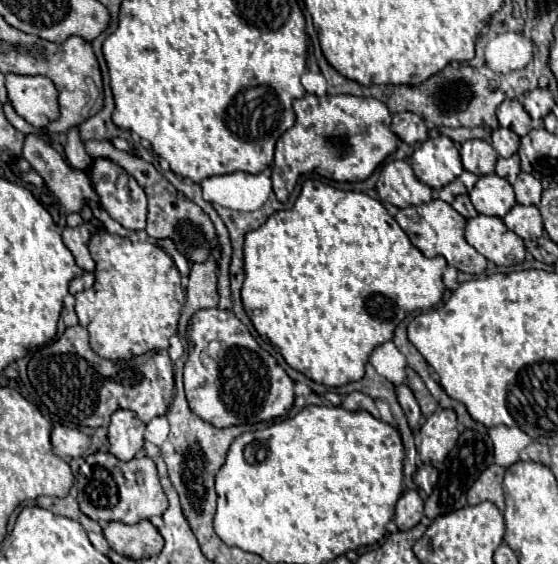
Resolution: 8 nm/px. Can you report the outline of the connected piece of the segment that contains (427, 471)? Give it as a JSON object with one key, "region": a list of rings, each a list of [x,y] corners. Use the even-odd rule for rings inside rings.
{"region":[[[424,465],[419,468],[414,475],[414,482],[417,487],[430,495],[438,481],[438,471],[430,466]]]}

